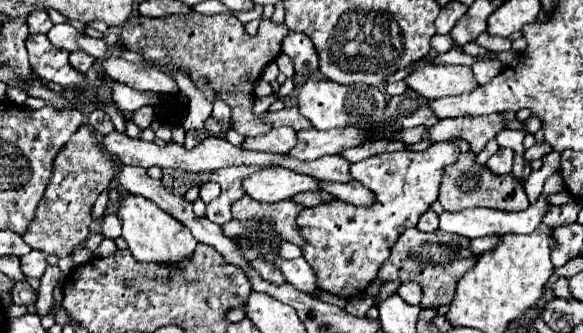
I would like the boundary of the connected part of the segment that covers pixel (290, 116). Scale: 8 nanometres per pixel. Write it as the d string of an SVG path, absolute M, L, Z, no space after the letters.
M297 106L283 108L279 112L263 112L263 114L259 114L259 120L273 126L273 128L279 128L279 126L291 126L293 130L311 128L311 122L299 114Z

